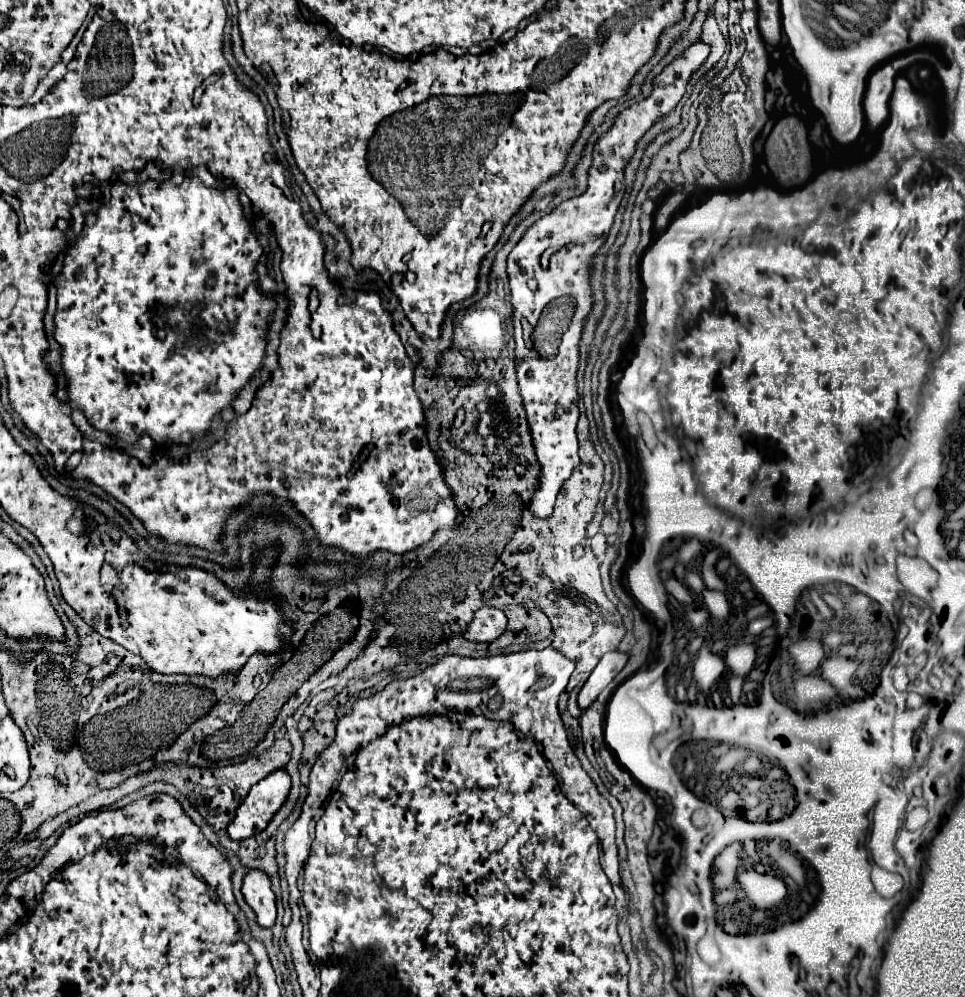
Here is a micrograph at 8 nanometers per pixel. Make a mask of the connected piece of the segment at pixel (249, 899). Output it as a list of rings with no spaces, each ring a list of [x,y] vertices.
[[[247,872],[243,878],[243,898],[253,908],[257,924],[261,928],[271,928],[275,924],[275,894],[271,890],[271,880],[263,872]]]

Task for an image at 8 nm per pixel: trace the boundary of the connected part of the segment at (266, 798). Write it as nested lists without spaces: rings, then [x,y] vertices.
[[[277,770],[265,780],[257,782],[237,808],[235,818],[227,826],[227,834],[233,840],[245,840],[265,830],[269,820],[287,800],[289,788],[291,778],[285,770]]]

